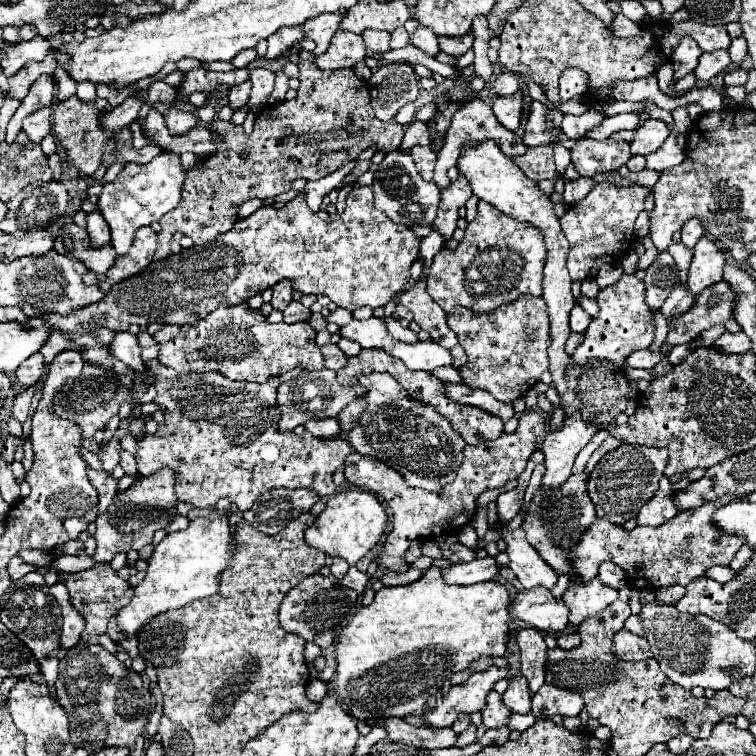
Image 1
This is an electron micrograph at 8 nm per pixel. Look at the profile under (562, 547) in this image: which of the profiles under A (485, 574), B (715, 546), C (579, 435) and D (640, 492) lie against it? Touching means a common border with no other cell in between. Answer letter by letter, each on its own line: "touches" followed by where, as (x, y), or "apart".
A: apart
B: touches (576, 545)
C: touches (559, 485)
D: touches (590, 498)

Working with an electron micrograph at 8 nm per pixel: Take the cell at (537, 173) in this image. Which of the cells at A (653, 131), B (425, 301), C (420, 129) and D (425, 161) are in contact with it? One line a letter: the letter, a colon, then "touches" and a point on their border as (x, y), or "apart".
A: apart
B: apart
C: apart
D: apart

